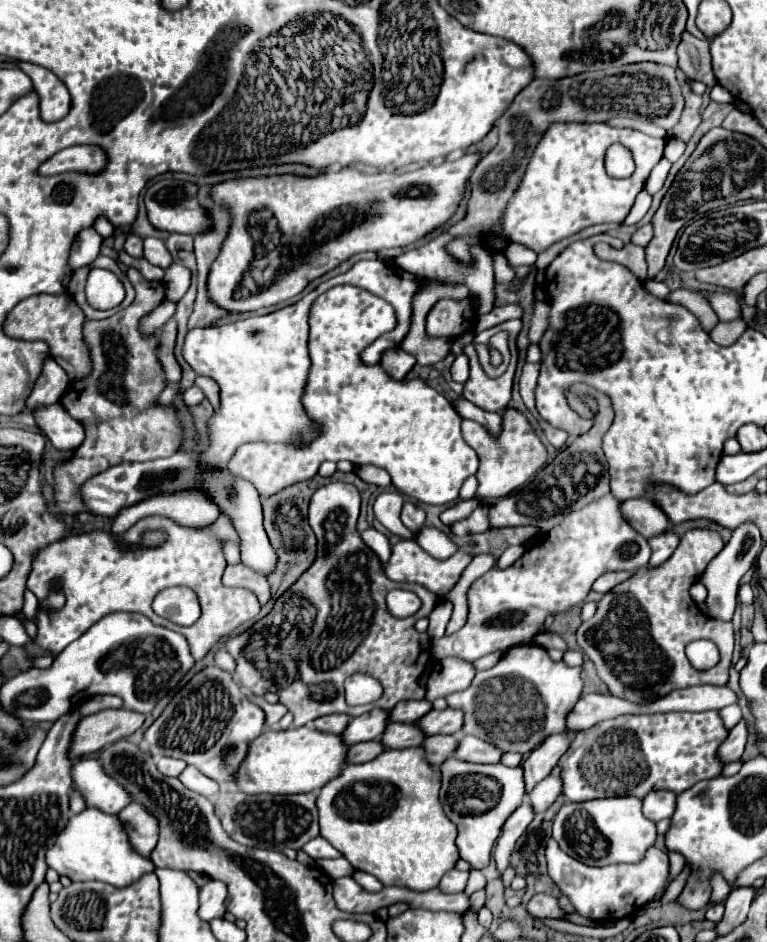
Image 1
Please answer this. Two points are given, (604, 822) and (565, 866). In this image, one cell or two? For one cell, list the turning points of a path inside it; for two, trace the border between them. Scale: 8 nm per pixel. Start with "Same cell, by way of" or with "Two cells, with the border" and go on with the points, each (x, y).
Two cells, with the border (552, 838), (569, 857), (590, 866), (639, 863), (639, 861), (644, 859), (647, 851), (654, 847)

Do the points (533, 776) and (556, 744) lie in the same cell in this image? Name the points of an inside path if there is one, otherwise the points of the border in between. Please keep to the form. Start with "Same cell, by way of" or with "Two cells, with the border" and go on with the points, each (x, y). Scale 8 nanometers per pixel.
Same cell, by way of (541, 759)

